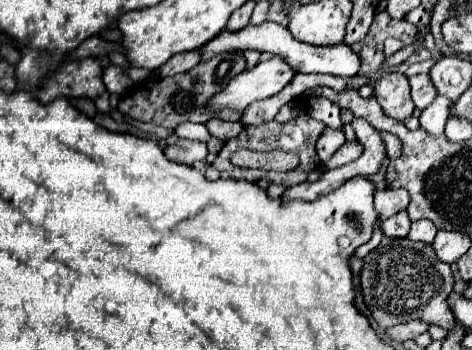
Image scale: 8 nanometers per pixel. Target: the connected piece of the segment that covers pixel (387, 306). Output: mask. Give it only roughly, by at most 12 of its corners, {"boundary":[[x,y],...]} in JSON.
{"boundary":[[383,239],[363,261],[381,327],[451,329],[451,267],[429,243]]}

